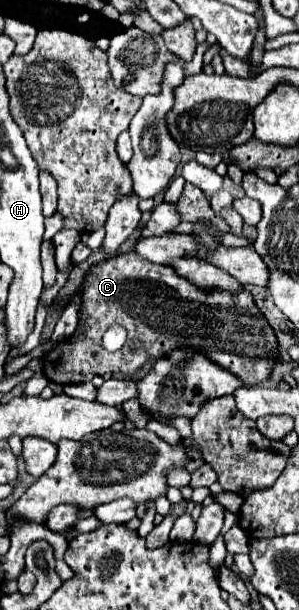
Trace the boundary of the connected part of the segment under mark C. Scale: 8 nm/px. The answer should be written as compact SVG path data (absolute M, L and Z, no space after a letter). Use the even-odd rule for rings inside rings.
M133 250L119 252L115 258L109 258L105 262L91 266L79 290L81 290L81 306L79 306L79 322L75 332L69 338L57 342L51 350L43 354L43 374L49 382L63 384L63 386L81 384L81 382L89 382L95 374L103 376L107 372L121 372L125 376L133 376L147 360L159 360L177 346L189 346L203 352L205 356L213 358L219 366L239 376L247 386L255 386L263 382L265 378L269 378L269 372L273 370L277 338L269 322L259 314L249 292L241 292L233 296L223 290L211 290L211 292L199 290L195 284L187 282L185 278L179 278L171 266L151 264L145 258L139 258L139 254L135 254ZM111 324L121 324L129 332L127 344L113 354L101 348L101 336Z

